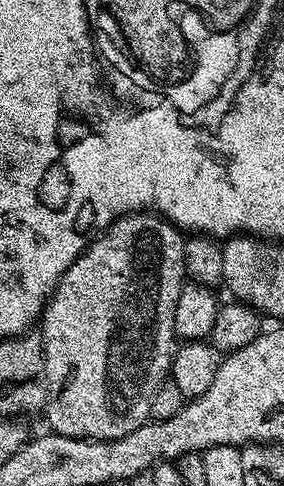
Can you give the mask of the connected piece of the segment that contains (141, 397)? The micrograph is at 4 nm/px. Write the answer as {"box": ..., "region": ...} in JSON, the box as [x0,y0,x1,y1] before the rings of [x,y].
{"box":[40,212,187,440],"region":[[[157,212],[127,213],[97,234],[64,271],[40,318],[46,364],[44,418],[55,434],[80,440],[120,440],[148,421],[154,393],[167,380],[176,350],[176,299],[187,280],[185,246],[178,226]]]}

